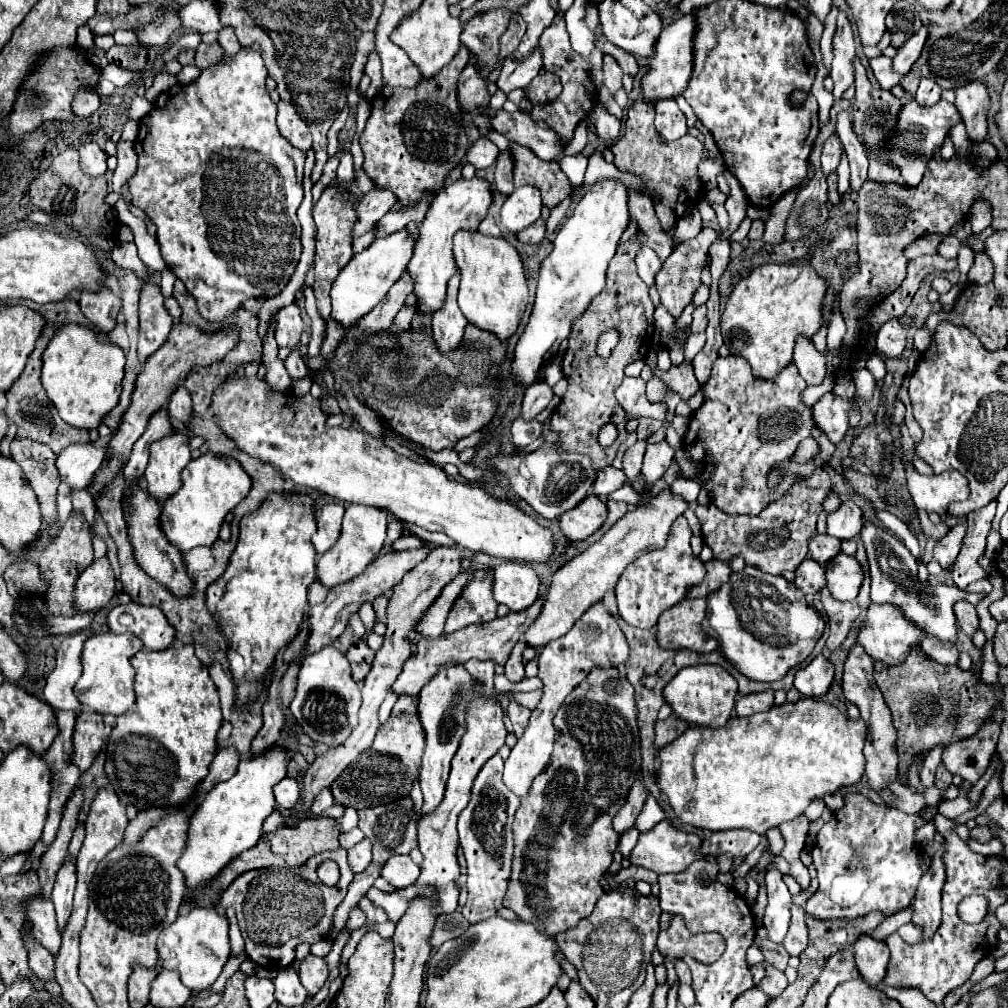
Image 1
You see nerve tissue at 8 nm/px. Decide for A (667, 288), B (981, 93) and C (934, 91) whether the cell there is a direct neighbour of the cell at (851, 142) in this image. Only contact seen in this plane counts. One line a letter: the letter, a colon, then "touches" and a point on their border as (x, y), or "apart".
A: apart
B: apart
C: apart

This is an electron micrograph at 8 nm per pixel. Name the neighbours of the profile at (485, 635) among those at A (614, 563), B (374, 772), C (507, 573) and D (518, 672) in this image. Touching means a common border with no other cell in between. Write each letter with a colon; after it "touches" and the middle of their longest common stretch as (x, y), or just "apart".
A: touches (535, 618)
B: touches (406, 695)
C: touches (526, 607)
D: touches (510, 652)

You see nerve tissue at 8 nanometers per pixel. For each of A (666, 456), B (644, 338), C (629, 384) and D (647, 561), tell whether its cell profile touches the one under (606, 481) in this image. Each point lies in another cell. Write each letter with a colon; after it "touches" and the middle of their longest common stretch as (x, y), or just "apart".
A: apart
B: touches (603, 468)
C: apart
D: apart

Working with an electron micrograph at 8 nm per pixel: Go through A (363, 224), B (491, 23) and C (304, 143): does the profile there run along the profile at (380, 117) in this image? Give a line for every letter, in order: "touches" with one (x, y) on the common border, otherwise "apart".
A: touches (391, 191)
B: touches (467, 50)
C: apart

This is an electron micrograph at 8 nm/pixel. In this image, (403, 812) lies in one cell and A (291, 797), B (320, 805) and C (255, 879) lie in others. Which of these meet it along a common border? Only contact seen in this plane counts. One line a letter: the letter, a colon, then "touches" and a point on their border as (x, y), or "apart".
A: apart
B: apart
C: touches (339, 904)

